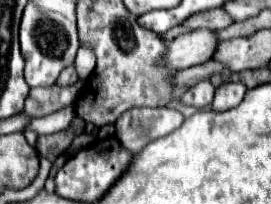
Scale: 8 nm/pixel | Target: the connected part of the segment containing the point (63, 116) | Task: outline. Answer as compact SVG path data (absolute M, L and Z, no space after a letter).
M74 103L60 109L58 113L52 113L48 117L42 117L42 119L32 119L28 129L34 129L38 135L44 135L44 133L56 133L56 131L62 131L62 129L68 129L72 119L76 117L76 107Z

